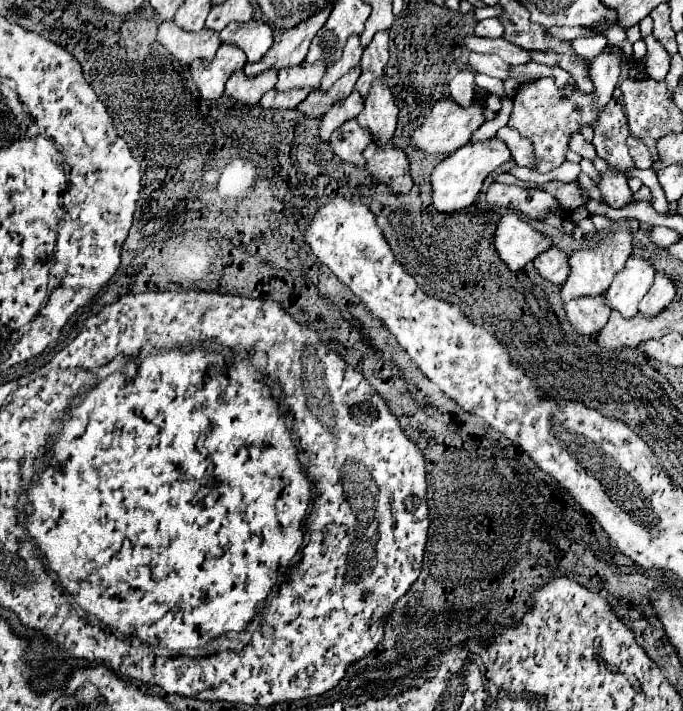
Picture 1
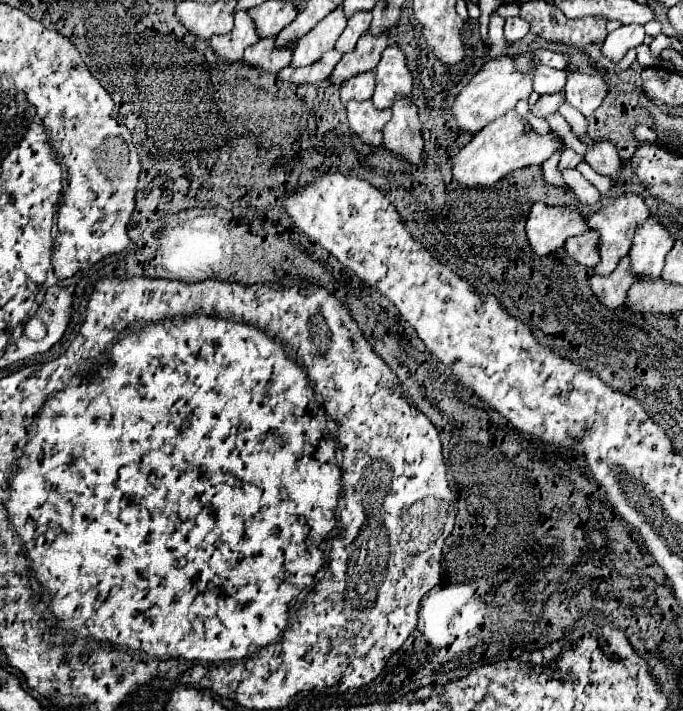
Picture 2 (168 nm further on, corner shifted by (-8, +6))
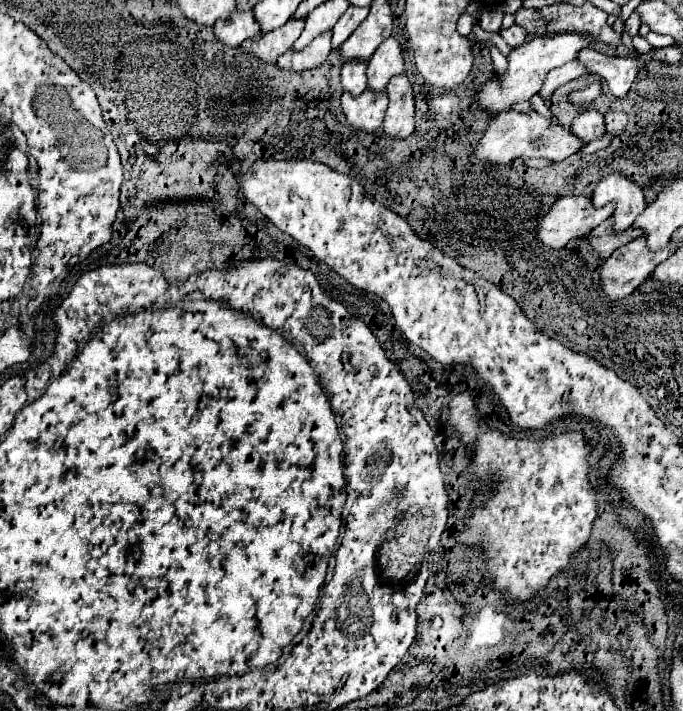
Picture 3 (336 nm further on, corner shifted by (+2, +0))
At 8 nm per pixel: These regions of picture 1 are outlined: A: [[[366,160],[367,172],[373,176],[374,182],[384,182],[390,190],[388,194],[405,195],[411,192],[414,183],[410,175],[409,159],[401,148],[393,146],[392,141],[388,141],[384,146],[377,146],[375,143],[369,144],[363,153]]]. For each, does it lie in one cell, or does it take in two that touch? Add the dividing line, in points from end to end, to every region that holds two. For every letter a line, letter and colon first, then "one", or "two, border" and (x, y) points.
A: one

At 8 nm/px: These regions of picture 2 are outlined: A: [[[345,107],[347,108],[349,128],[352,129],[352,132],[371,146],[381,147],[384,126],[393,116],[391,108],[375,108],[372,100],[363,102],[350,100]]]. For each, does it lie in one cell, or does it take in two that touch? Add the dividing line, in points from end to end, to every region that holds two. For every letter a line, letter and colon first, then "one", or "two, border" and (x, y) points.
A: one

